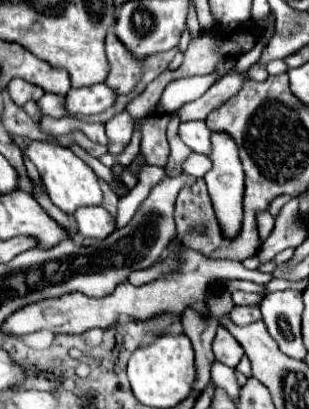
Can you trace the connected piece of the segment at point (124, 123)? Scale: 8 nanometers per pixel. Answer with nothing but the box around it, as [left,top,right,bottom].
[105,111,135,155]

